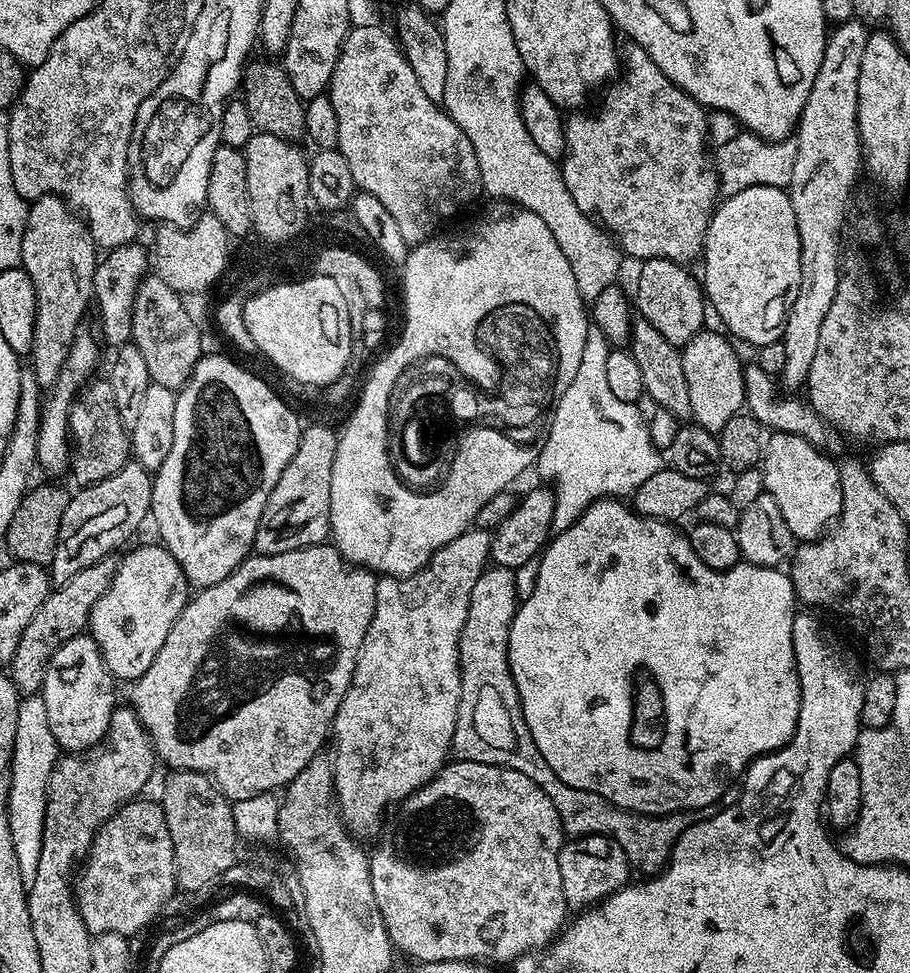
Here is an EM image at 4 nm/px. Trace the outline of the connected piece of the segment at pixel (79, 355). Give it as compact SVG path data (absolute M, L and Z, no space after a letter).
M87 330L77 332L74 342L68 351L68 357L64 363L64 369L60 371L60 377L56 379L46 396L46 403L40 409L40 429L38 430L38 446L36 447L36 462L39 471L49 472L49 477L60 478L60 475L69 471L72 463L72 446L68 435L68 415L72 401L88 383L96 363L100 360L100 348L97 337L92 336Z

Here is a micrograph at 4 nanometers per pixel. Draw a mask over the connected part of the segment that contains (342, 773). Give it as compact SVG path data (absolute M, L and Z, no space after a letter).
M471 527L467 532L464 532L458 538L448 541L446 546L442 546L436 551L432 557L426 562L426 566L422 570L418 570L414 574L409 576L380 576L376 581L376 601L374 602L374 618L370 618L370 626L366 630L366 638L362 642L362 650L358 654L358 662L354 666L354 678L352 679L352 685L350 690L346 690L346 698L342 698L342 706L338 706L338 714L336 720L332 724L332 730L330 733L331 739L336 739L336 756L331 757L332 762L332 773L336 779L336 802L338 805L338 811L340 813L341 820L344 821L345 828L352 833L353 837L361 838L360 836L372 836L381 831L382 825L385 823L384 811L388 807L399 805L401 800L405 800L407 796L412 796L423 784L429 784L430 781L436 777L437 772L444 767L446 761L449 759L450 753L452 752L452 739L454 738L454 730L456 729L456 723L458 722L458 706L460 705L460 635L462 634L462 626L466 622L466 614L470 610L470 594L474 590L474 582L478 582L480 575L486 571L486 565L489 563L492 555L492 532L487 528Z

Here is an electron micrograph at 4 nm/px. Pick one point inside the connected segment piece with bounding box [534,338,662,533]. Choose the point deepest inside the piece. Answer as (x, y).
(595, 447)

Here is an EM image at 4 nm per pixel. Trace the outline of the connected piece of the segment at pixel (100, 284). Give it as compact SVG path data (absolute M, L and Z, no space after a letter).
M140 242L123 244L111 249L108 256L97 263L92 283L92 300L94 312L100 319L98 336L112 350L123 348L132 339L132 319L134 318L134 298L138 294L138 286L150 272L150 252L140 245Z

